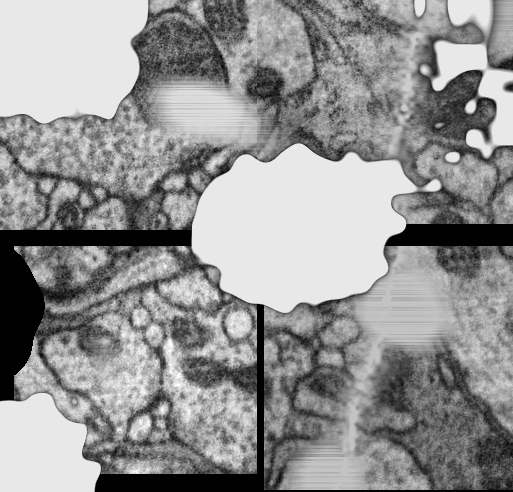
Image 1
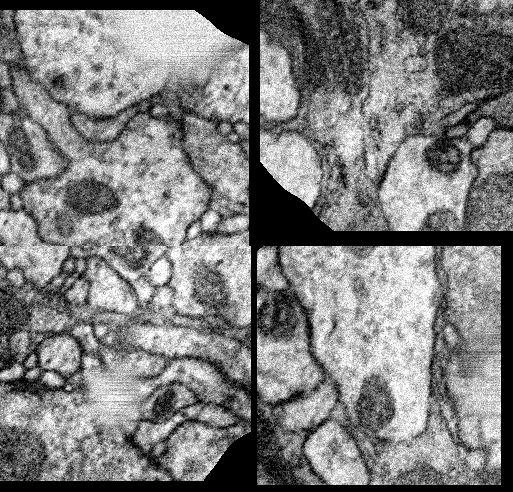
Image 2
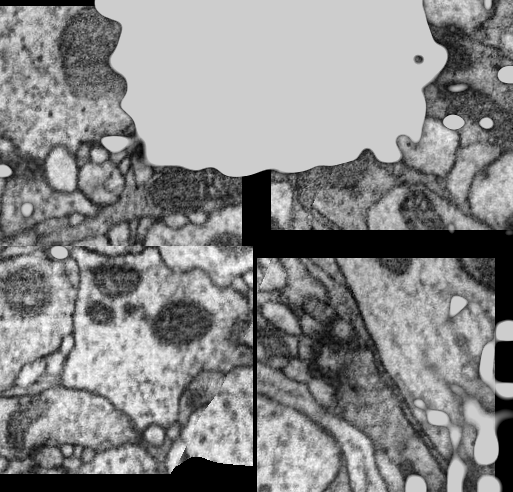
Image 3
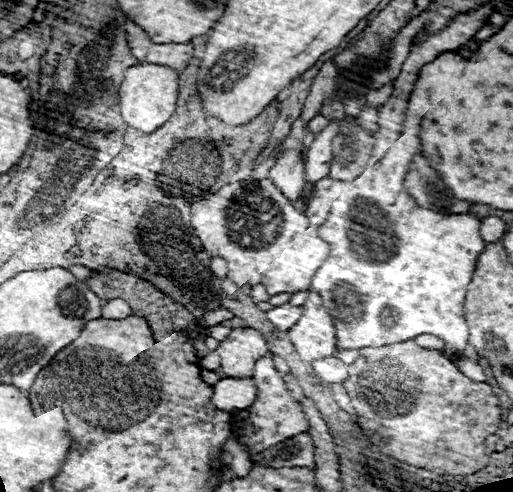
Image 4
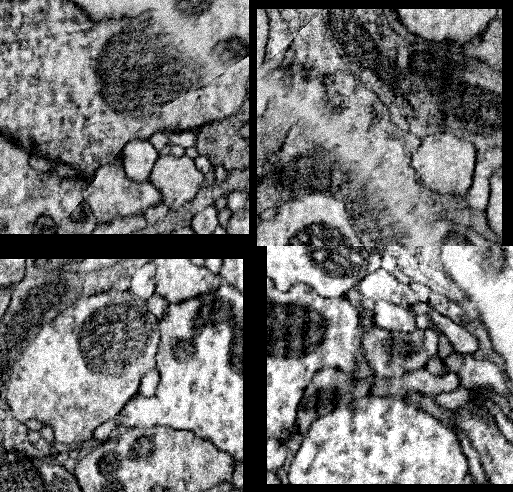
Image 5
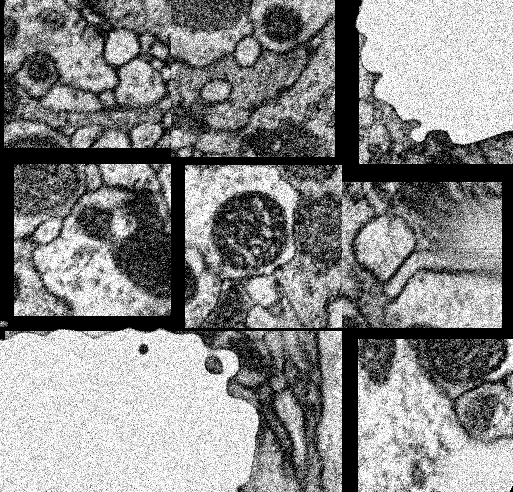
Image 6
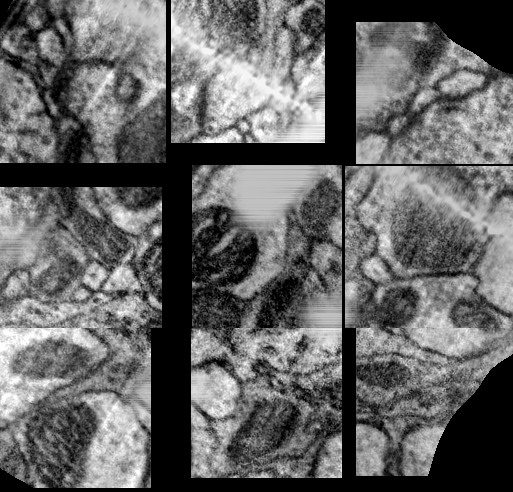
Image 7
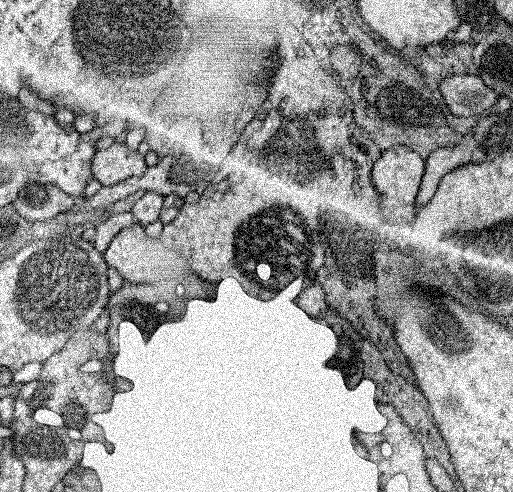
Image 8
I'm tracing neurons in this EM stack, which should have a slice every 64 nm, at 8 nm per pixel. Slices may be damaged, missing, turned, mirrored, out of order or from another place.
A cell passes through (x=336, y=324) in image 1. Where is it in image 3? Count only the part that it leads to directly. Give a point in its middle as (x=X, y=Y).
(x=271, y=278)

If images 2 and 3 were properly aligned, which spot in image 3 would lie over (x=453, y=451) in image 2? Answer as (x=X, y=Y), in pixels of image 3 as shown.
(x=324, y=205)

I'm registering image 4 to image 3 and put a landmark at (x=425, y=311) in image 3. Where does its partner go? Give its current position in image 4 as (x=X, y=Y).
(x=273, y=24)

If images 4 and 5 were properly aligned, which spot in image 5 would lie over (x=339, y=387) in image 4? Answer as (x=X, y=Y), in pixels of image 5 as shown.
(x=119, y=291)

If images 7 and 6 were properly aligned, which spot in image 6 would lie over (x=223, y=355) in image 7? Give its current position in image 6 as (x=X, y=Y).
(x=351, y=236)

